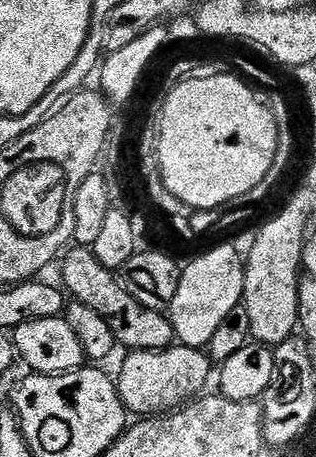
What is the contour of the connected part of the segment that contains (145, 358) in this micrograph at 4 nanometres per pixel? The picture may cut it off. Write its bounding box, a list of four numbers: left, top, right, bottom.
[117,344,215,418]

